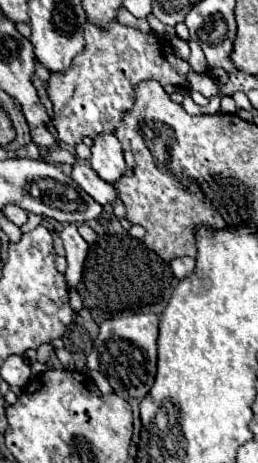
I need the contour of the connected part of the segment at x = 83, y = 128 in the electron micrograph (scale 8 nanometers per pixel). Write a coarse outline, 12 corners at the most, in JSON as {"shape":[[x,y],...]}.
{"shape":[[87,23],[51,75],[49,127],[65,145],[113,133],[147,79],[217,95],[171,43]]}

